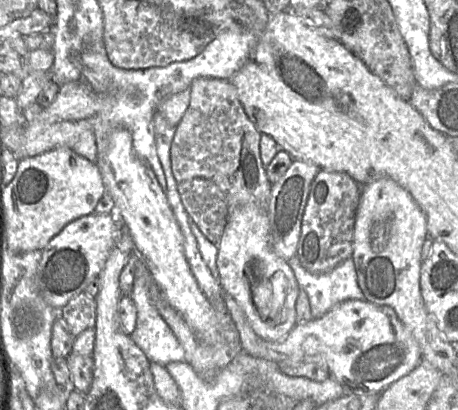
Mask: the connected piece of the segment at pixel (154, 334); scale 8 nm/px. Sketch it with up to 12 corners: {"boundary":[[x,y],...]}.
{"boundary":[[138,259],[130,337],[149,362],[184,362],[182,345],[150,301],[152,275]]}

